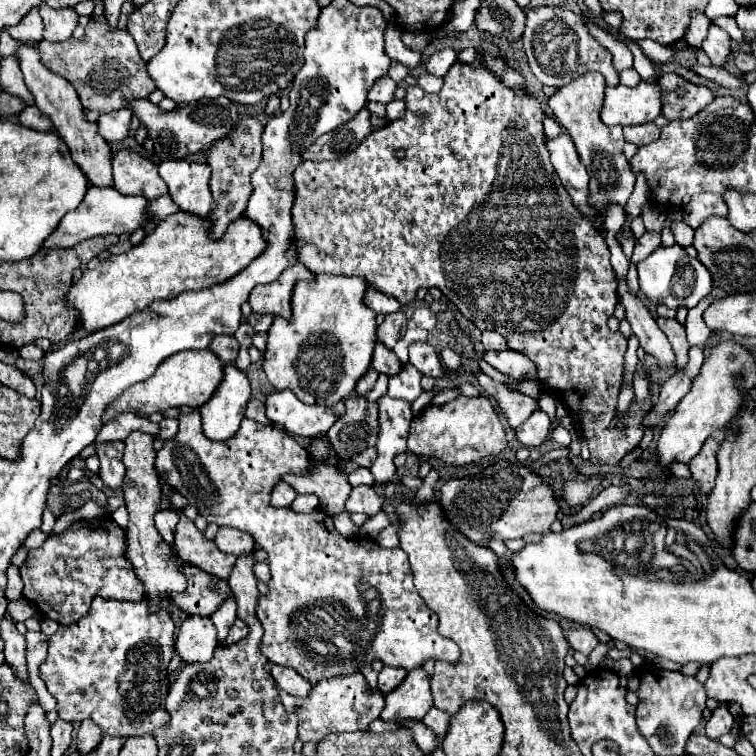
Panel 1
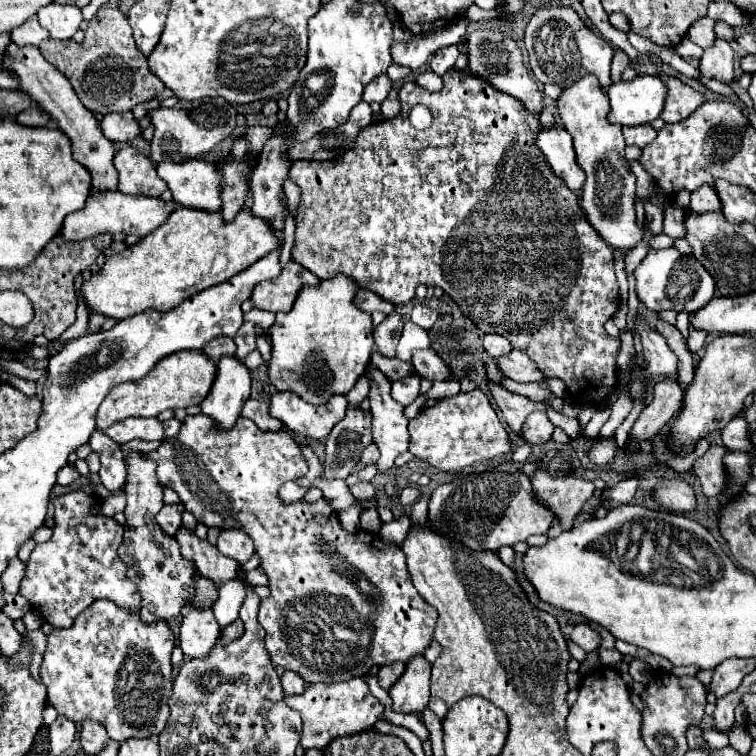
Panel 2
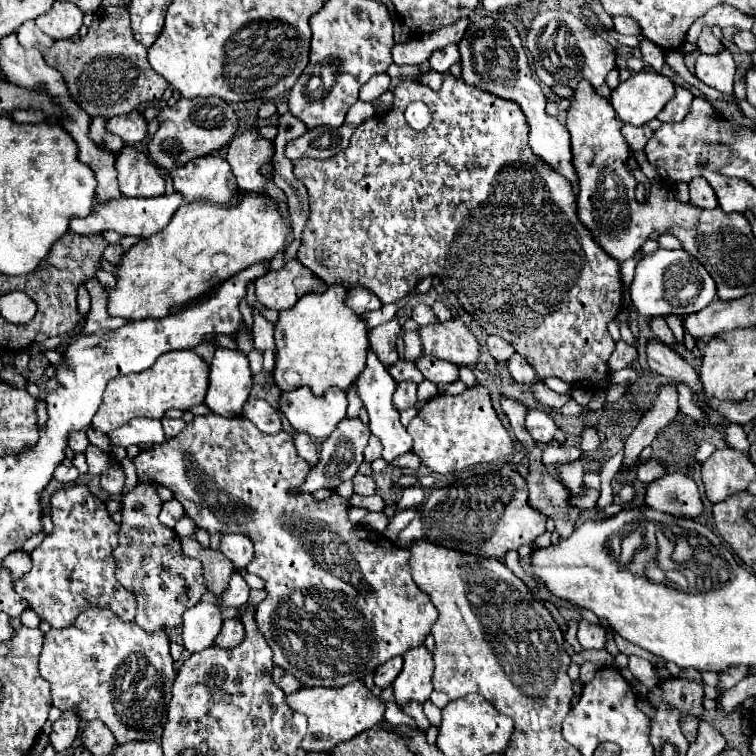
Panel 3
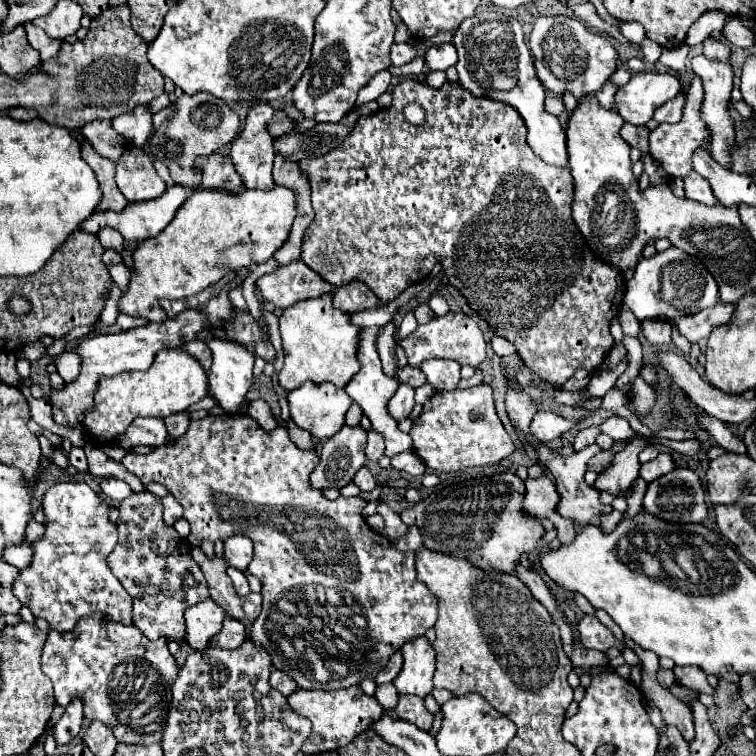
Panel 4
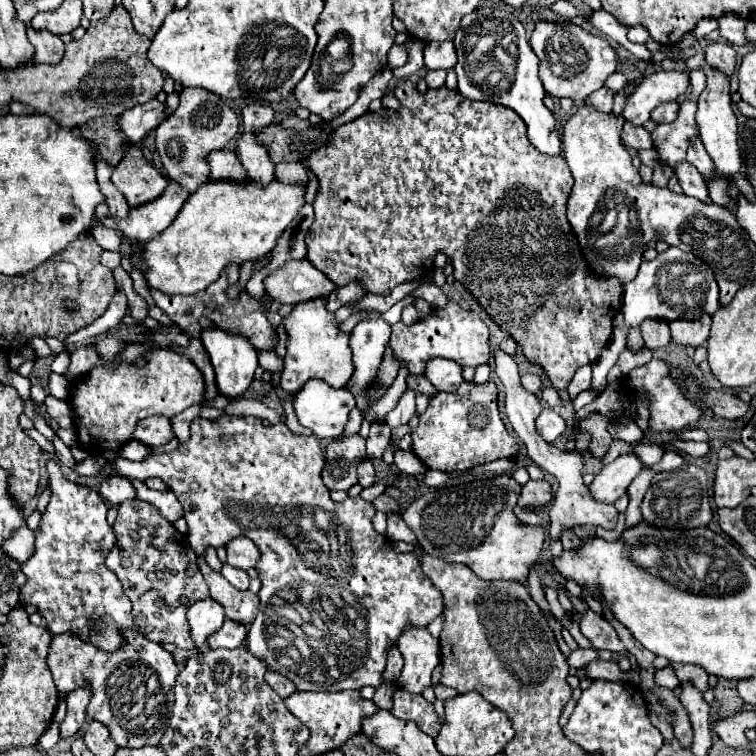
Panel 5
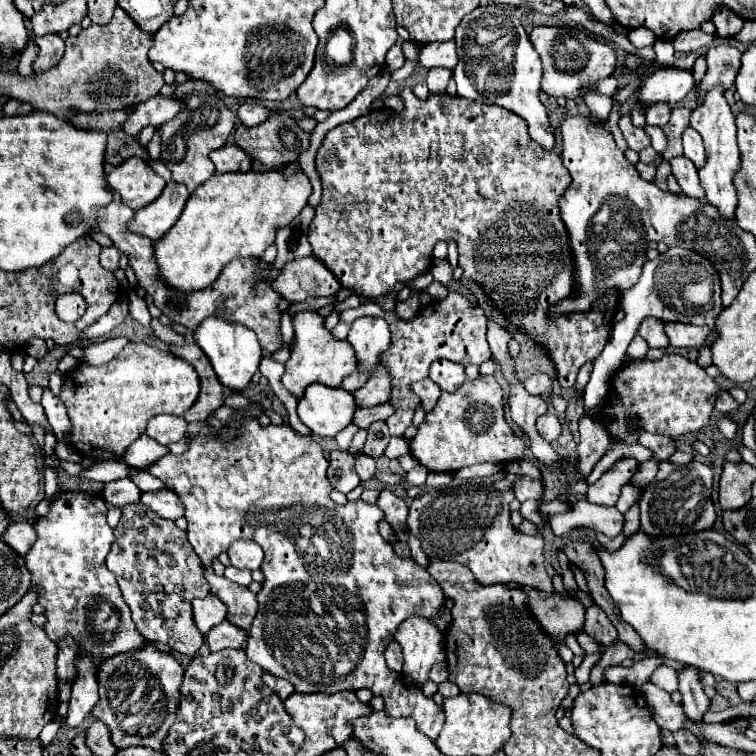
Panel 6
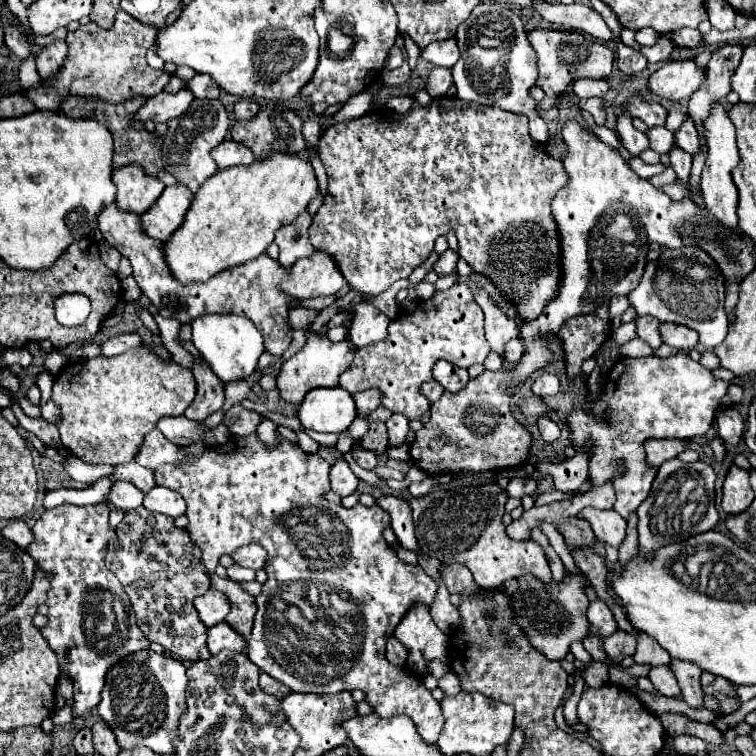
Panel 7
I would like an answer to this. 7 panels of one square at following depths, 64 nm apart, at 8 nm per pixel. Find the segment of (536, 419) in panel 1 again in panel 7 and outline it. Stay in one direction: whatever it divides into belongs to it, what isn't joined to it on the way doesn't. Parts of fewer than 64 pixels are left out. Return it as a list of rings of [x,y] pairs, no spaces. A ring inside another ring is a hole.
[[[540,416],[536,424],[538,424],[538,430],[540,430],[542,438],[544,438],[548,444],[556,442],[556,438],[560,436],[560,426],[558,426],[550,416]]]

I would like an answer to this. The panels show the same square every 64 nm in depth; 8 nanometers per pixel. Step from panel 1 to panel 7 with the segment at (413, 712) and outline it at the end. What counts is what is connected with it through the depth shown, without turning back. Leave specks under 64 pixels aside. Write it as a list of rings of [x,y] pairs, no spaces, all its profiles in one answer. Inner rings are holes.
[[[420,604],[408,610],[402,622],[396,626],[394,636],[408,650],[408,664],[420,674],[426,674],[428,664],[434,658],[448,662],[448,636],[430,618],[430,608]]]

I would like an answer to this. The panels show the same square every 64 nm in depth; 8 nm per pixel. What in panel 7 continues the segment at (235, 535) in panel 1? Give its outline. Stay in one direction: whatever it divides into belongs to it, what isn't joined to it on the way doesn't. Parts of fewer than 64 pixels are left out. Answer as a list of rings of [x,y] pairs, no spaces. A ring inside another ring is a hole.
[[[248,544],[248,546],[236,548],[236,552],[232,552],[230,556],[236,564],[240,564],[244,568],[252,568],[252,570],[264,568],[264,564],[266,564],[266,552],[258,544]]]

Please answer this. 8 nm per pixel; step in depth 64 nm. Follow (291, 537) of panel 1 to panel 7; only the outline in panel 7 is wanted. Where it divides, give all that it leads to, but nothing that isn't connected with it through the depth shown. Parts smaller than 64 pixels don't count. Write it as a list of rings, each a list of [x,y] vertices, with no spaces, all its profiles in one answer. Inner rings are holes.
[[[250,434],[250,436],[232,436],[228,440],[226,446],[220,448],[208,448],[204,452],[204,456],[200,456],[200,460],[194,460],[192,464],[164,464],[164,468],[156,468],[154,470],[154,478],[158,486],[166,486],[178,494],[182,494],[182,498],[186,500],[186,516],[188,516],[188,534],[190,540],[202,550],[202,562],[208,570],[208,574],[214,574],[216,566],[218,566],[218,558],[222,554],[232,554],[232,550],[244,546],[244,544],[260,544],[262,548],[266,548],[268,558],[266,558],[266,574],[268,580],[262,586],[262,592],[256,596],[256,604],[258,604],[258,612],[254,616],[254,628],[252,634],[246,642],[246,656],[266,674],[270,674],[272,678],[280,680],[282,684],[288,684],[292,688],[292,692],[312,692],[312,694],[338,694],[344,690],[362,690],[366,694],[366,700],[376,708],[376,714],[388,718],[388,716],[400,716],[406,714],[414,720],[416,730],[420,732],[420,736],[424,738],[424,742],[428,744],[436,744],[442,724],[444,724],[444,716],[440,710],[440,704],[432,698],[432,692],[424,688],[424,684],[420,684],[420,678],[414,676],[412,672],[408,672],[406,668],[400,666],[392,666],[386,656],[384,656],[384,646],[386,646],[386,638],[390,638],[394,634],[394,628],[398,626],[398,622],[404,618],[404,614],[414,606],[414,604],[426,604],[432,606],[434,598],[436,598],[436,590],[438,584],[420,568],[420,566],[412,566],[402,562],[396,552],[392,548],[388,548],[386,540],[382,538],[382,530],[386,526],[390,526],[390,518],[388,512],[384,512],[378,504],[374,506],[362,506],[356,504],[354,508],[344,508],[338,504],[330,504],[322,498],[322,486],[328,486],[328,468],[330,464],[326,460],[322,460],[318,454],[306,454],[298,444],[286,440],[284,436],[278,436],[278,446],[276,448],[266,448],[264,442],[258,438],[258,434]],[[68,456],[66,470],[68,470],[70,478],[90,486],[96,480],[100,480],[104,476],[110,476],[116,470],[116,466],[108,466],[108,464],[84,464],[84,460],[80,460],[76,456]],[[296,604],[296,608],[302,612],[302,618],[306,620],[306,626],[294,626],[294,624],[286,624],[286,610],[290,610],[290,606]]]

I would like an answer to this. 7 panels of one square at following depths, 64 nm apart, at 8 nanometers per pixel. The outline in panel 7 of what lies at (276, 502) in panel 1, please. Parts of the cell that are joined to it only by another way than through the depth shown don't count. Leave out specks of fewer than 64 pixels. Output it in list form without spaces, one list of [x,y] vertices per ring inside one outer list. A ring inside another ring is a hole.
[[[336,460],[334,466],[330,468],[330,484],[332,490],[338,492],[342,498],[352,494],[358,486],[358,476],[350,470],[350,464],[346,460]]]

